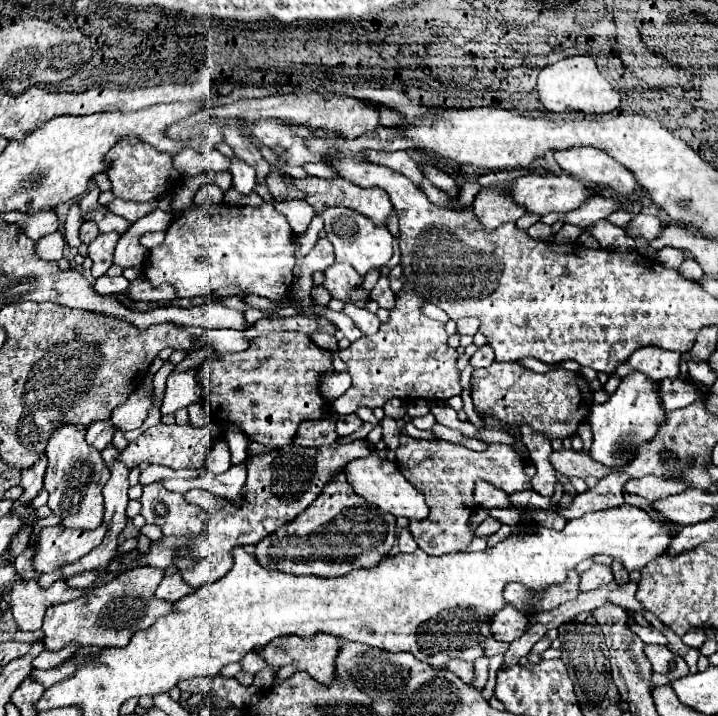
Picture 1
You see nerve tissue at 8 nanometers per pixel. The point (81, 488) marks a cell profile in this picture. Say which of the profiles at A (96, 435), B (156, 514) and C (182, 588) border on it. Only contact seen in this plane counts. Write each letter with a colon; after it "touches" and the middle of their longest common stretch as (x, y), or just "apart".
A: touches (89, 443)
B: apart
C: apart

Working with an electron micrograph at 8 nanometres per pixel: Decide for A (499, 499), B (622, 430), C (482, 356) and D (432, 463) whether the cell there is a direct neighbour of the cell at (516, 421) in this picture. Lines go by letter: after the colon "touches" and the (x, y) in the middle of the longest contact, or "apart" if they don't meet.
A: apart
B: touches (589, 412)
C: touches (485, 366)
D: touches (517, 454)

